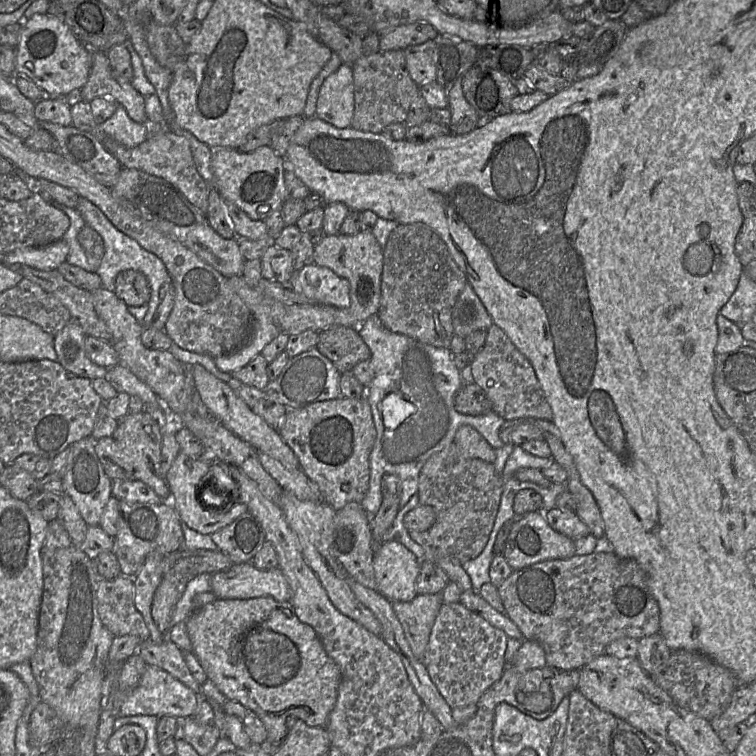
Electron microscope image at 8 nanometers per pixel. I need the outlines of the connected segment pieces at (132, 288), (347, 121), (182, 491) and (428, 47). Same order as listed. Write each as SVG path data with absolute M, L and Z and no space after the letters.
M134 270L120 272L115 279L113 291L127 306L142 306L151 295L148 280L144 274Z
M343 63L321 85L315 117L336 128L349 128L354 115L354 107L352 68Z
M179 453L171 465L169 471L167 472L166 481L170 488L171 503L176 509L180 520L184 521L193 530L202 534L211 535L214 532L224 528L225 526L230 525L240 515L248 511L248 505L241 501L241 499L232 496L231 491L223 492L218 490L216 493L211 493L214 489L209 488L209 486L215 482L219 482L217 477L211 476L213 474L213 469L216 468L216 471L220 470L219 473L232 479L232 469L229 467L235 466L231 466L225 463L215 463L212 461L207 461L203 458L192 459L183 453Z
M436 41L407 47L403 52L409 75L419 87L436 82Z

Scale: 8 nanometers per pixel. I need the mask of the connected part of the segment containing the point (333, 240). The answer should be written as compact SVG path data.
M361 230L355 235L322 235L313 251L314 263L345 278L350 286L350 308L356 309L362 321L377 315L381 299L383 252L372 231Z

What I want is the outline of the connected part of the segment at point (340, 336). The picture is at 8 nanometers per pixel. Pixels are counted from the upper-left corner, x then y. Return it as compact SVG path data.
M333 326L318 333L318 350L329 358L340 373L351 372L362 361L369 361L371 352L358 329L350 326Z

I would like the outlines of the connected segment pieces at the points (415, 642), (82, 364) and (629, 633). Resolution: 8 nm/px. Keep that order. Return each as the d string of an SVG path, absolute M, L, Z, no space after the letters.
M417 594L409 602L392 602L411 650L422 663L435 619L443 603L439 594Z
M74 319L54 334L54 348L57 360L67 372L90 380L105 378L107 368L101 367L90 360L85 347L85 333Z
M594 552L588 555L574 555L568 559L545 560L527 567L513 570L511 575L498 587L499 596L505 607L507 616L515 623L523 637L537 642L545 652L547 666L569 671L579 670L596 657L606 653L606 647L620 638L634 638L640 640L643 637L659 634L660 611L656 599L653 597L647 583L647 576L638 563L629 558L622 558L612 552Z

